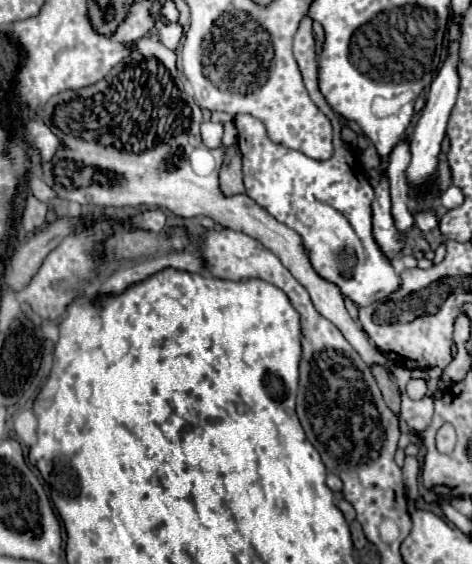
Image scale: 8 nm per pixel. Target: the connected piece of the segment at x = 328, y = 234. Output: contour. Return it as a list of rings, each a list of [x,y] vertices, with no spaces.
[[[303,17],[293,37],[293,53],[311,101],[327,113],[333,125],[333,155],[327,161],[315,161],[295,149],[273,143],[265,125],[253,115],[235,115],[233,121],[239,131],[237,139],[243,153],[243,177],[247,195],[273,219],[301,235],[313,269],[325,281],[335,283],[343,297],[351,299],[357,307],[365,307],[385,299],[385,293],[393,293],[401,285],[401,279],[391,261],[383,257],[371,235],[371,201],[375,197],[373,187],[369,185],[365,169],[353,151],[341,141],[341,119],[319,91],[317,53],[311,23],[313,21],[309,17]]]

